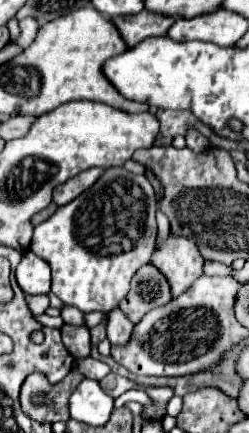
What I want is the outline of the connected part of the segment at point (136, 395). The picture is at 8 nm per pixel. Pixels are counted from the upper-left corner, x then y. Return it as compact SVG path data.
M129 390L114 400L114 407L120 408L129 401L140 402L142 405L151 405L152 400L146 392L142 390Z

